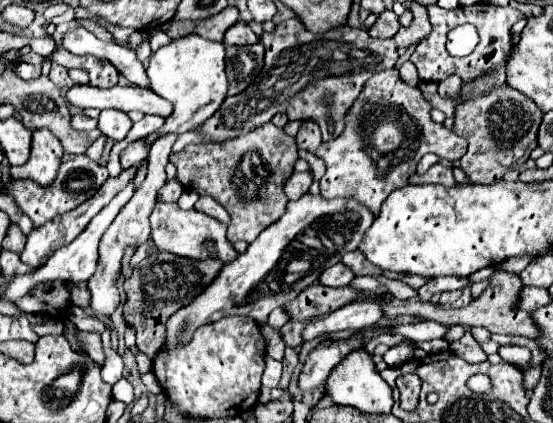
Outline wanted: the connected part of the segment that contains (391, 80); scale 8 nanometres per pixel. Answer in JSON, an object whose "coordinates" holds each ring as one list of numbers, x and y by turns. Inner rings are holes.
{"coordinates":[[396,68,382,70,366,80,362,94,346,116,346,128,338,138,324,142,318,124,306,120,296,136,296,144,326,162,326,174,320,180,320,192,324,198,356,198,378,214,388,194,408,184,408,176,416,172,416,164,424,154,434,152,450,162,464,156,468,146,466,140,442,124,432,122,430,110,432,106,422,92,402,82],[352,172,356,176,352,176],[332,174,338,178,332,178]]}

